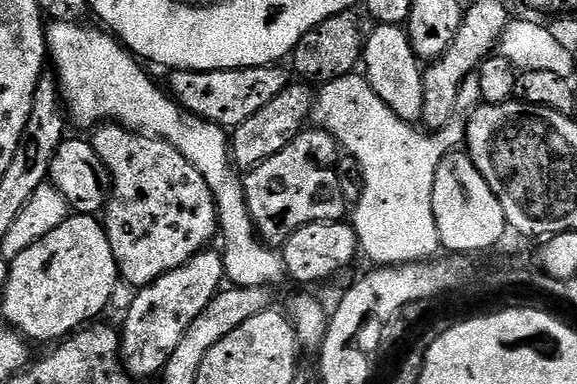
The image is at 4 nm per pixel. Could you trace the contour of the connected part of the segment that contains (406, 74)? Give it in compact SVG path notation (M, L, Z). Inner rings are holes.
M379 26L369 31L364 42L364 77L369 80L372 92L400 116L400 120L411 124L422 122L424 112L424 80L422 79L423 63L416 56L402 26Z

